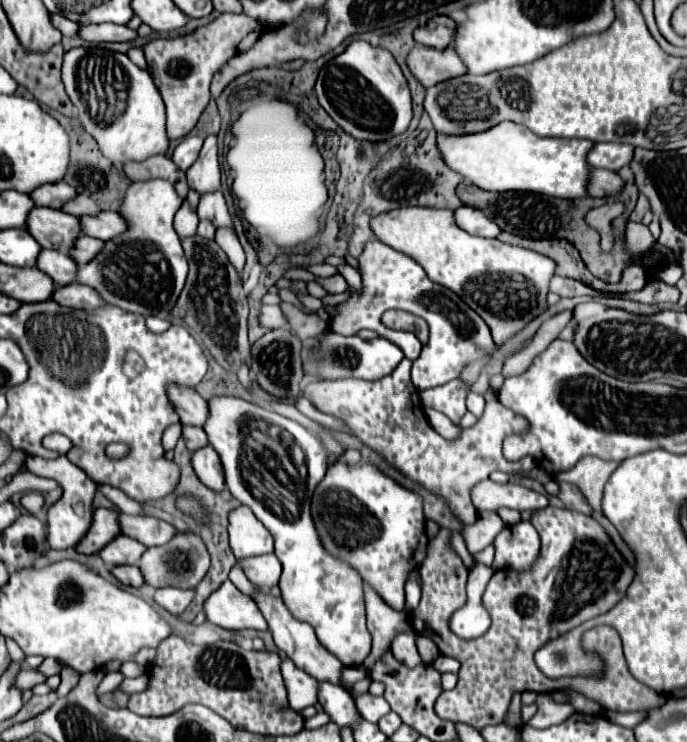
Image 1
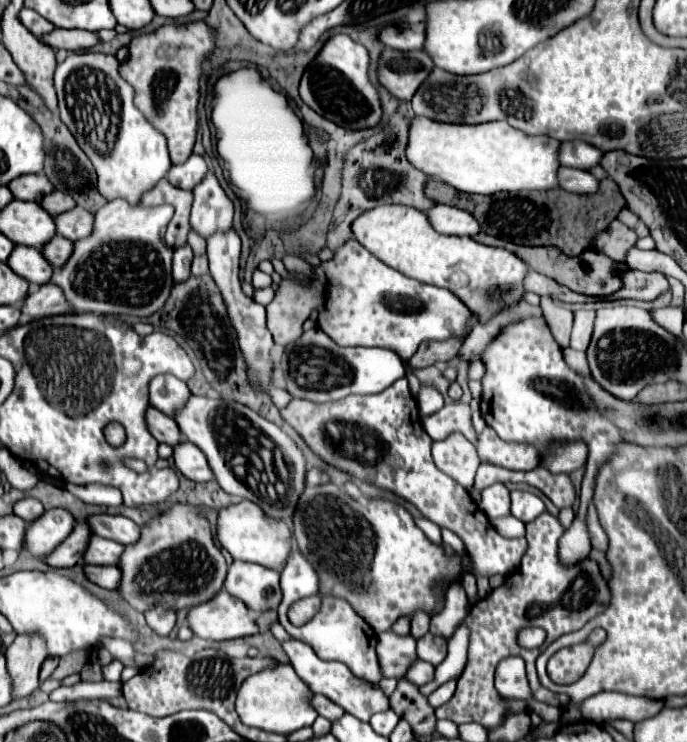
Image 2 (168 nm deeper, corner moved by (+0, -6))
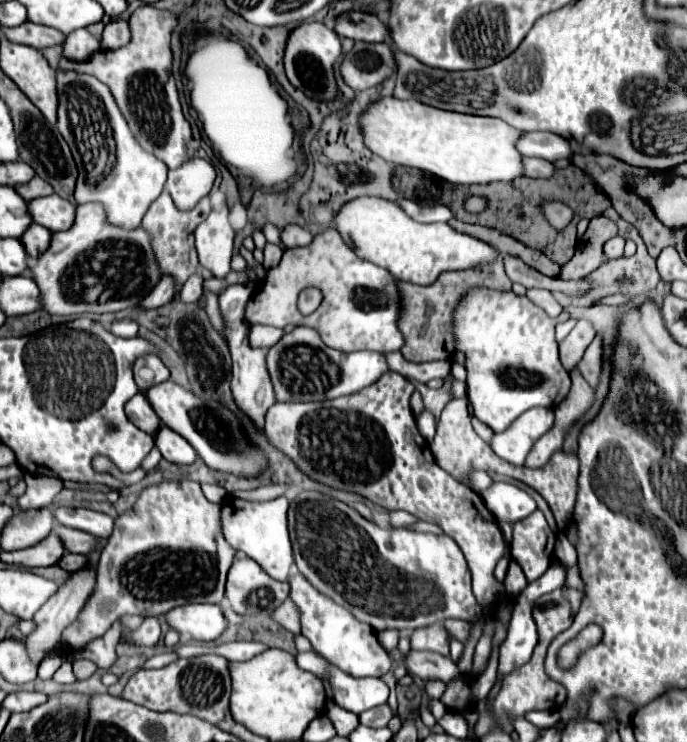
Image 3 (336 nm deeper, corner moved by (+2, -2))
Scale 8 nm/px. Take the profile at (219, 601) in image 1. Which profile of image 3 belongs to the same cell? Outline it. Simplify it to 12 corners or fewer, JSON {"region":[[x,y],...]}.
{"region":[[182,605],[166,623],[196,641],[214,641],[226,629],[218,605]]}

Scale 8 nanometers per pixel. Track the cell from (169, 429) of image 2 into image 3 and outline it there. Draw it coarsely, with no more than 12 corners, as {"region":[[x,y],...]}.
{"region":[[142,393],[128,401],[124,413],[138,429],[154,435],[158,415]]}

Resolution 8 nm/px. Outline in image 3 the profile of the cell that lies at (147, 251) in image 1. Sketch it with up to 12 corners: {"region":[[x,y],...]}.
{"region":[[76,205],[30,267],[50,315],[122,311],[160,281],[144,229]]}

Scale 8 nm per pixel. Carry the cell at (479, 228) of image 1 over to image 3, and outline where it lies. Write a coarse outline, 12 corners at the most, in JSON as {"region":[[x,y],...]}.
{"region":[[410,199],[396,201],[406,215],[420,223],[450,221],[444,205],[422,207]]}

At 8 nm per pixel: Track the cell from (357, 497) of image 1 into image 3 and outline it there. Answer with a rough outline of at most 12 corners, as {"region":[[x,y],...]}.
{"region":[[302,491],[298,571],[376,631],[482,615],[448,535]]}

